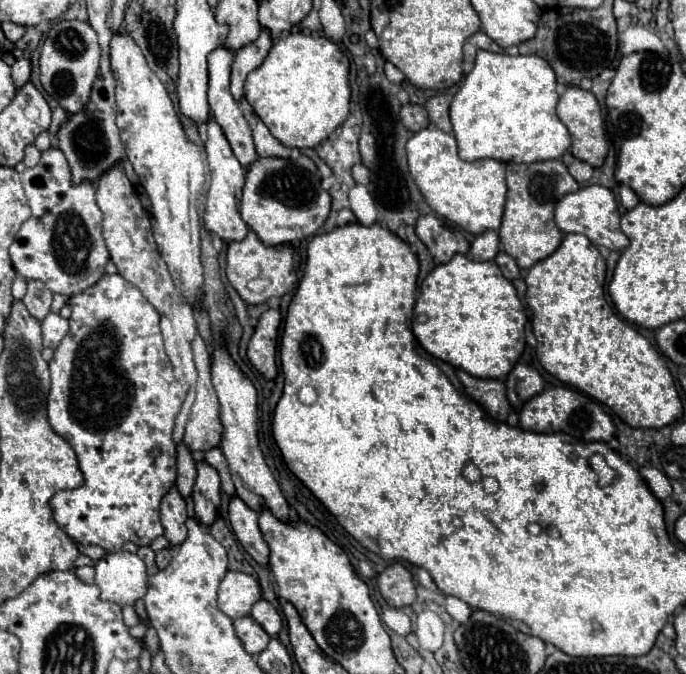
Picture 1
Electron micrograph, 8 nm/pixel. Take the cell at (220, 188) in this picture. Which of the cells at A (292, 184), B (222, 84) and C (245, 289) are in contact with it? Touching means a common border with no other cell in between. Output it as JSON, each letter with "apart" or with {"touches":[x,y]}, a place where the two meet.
{"A":{"touches":[240,202]},"B":{"touches":[228,141]},"C":{"touches":[238,240]}}

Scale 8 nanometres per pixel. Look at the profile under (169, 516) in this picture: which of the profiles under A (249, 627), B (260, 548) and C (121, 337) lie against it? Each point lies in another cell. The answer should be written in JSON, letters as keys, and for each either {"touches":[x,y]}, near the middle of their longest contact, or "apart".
{"A":"apart","B":"apart","C":{"touches":[159,510]}}

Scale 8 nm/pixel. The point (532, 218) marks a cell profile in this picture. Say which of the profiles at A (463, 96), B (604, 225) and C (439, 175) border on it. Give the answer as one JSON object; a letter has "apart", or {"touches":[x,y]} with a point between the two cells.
{"A":{"touches":[533,162]},"B":{"touches":[555,207]},"C":{"touches":[505,197]}}

